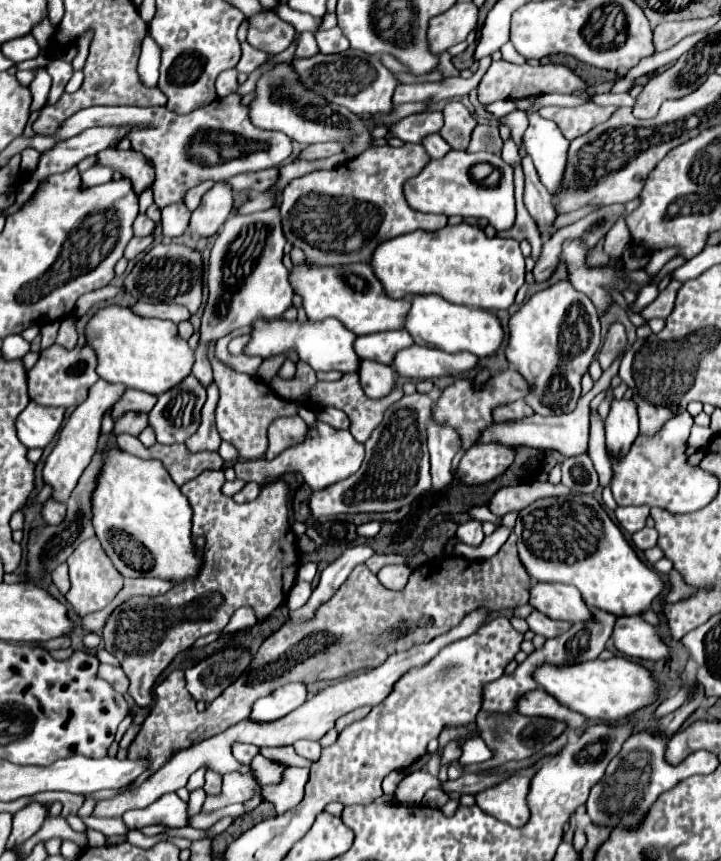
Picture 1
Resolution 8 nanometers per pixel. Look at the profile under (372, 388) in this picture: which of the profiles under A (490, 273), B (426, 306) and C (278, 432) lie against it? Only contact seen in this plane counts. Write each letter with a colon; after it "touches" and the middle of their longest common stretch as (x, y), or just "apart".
A: apart
B: apart
C: apart

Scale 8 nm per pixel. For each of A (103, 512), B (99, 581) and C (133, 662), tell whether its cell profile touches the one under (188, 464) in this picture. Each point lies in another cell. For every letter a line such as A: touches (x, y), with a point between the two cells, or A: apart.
A: touches (150, 458)
B: apart
C: touches (200, 473)

